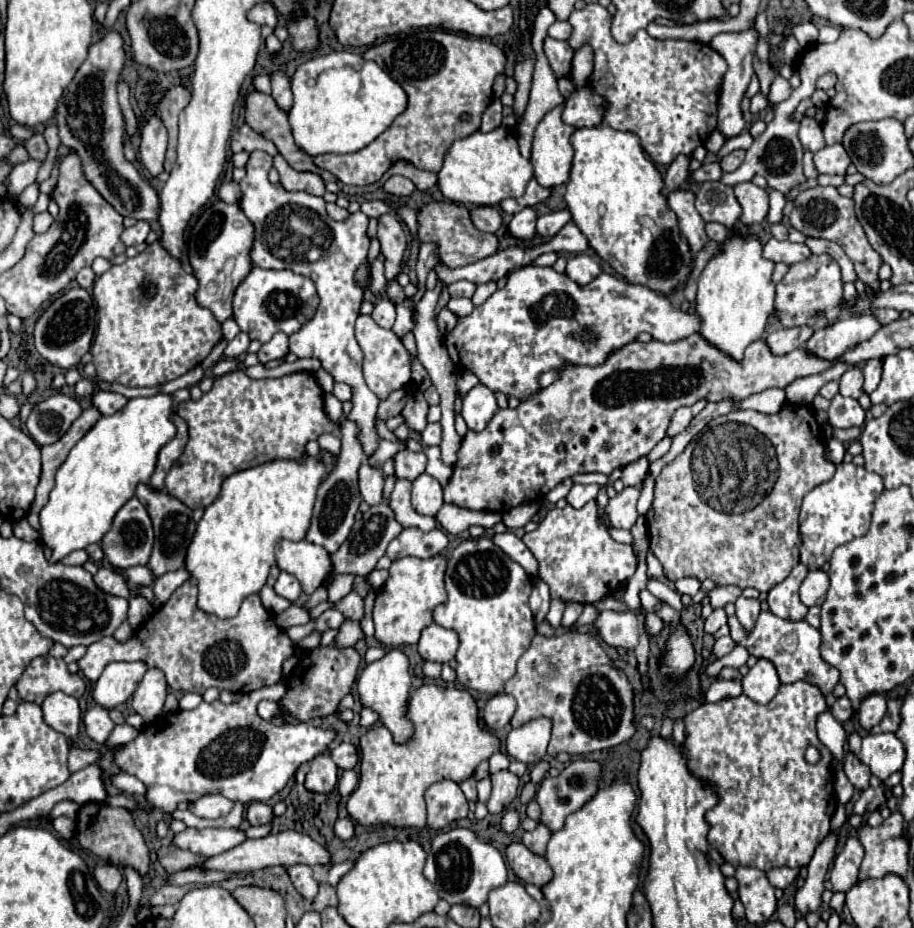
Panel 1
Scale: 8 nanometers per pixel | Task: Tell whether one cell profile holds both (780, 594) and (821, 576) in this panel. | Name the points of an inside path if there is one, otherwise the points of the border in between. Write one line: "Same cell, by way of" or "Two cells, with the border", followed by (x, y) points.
Two cells, with the border (808, 608), (800, 600), (799, 587), (801, 586), (801, 583), (805, 580), (805, 577), (808, 575), (808, 572), (810, 570)

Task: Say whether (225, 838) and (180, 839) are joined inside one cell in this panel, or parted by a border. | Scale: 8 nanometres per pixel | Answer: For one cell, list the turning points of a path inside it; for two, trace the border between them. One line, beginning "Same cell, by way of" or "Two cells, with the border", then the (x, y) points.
Same cell, by way of (201, 842)

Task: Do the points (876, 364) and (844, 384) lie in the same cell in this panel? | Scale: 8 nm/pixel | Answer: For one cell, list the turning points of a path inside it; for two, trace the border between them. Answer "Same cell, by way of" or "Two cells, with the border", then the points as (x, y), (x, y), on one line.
Two cells, with the border (861, 366), (862, 372), (864, 373), (863, 389), (866, 391), (866, 394)

